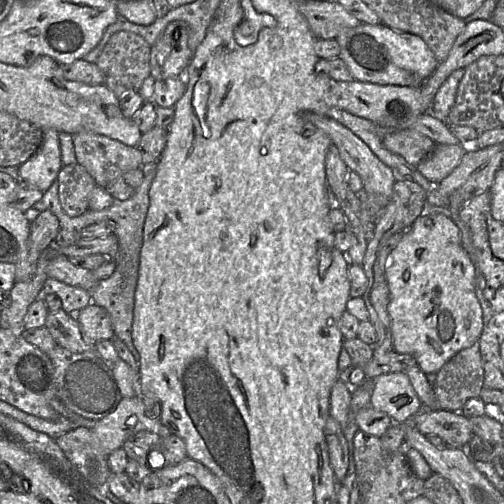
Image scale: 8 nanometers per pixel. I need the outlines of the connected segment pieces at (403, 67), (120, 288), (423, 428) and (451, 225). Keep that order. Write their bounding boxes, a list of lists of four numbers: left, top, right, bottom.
[[335,24,439,86],[32,165,155,363],[413,404,474,448],[385,213,483,373]]

